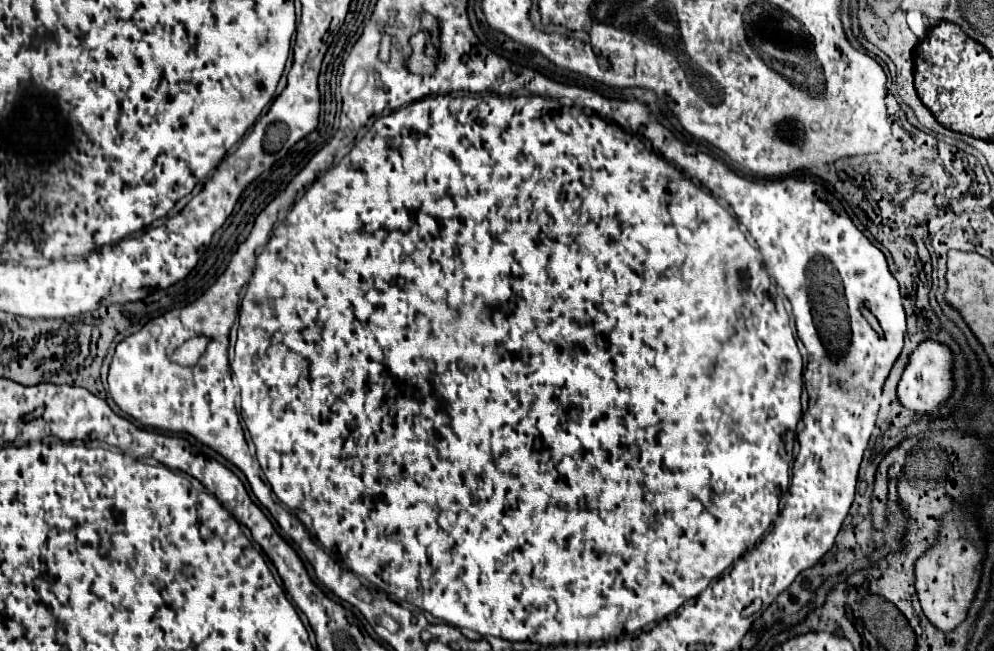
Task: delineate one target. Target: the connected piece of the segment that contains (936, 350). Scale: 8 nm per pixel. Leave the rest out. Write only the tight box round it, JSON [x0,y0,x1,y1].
[897,341,953,413]

